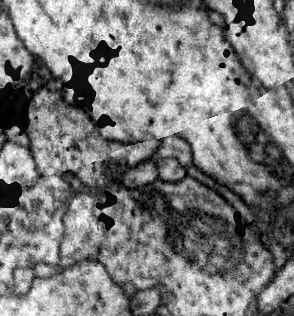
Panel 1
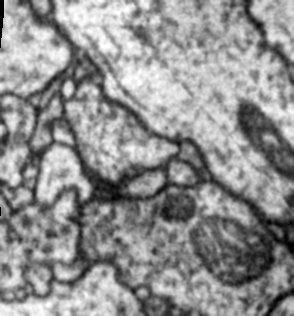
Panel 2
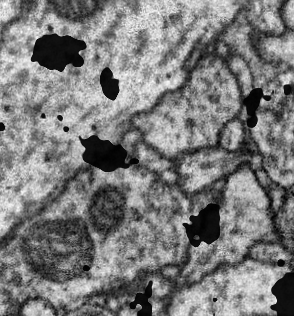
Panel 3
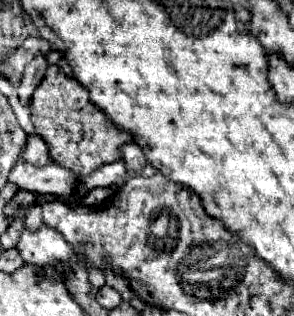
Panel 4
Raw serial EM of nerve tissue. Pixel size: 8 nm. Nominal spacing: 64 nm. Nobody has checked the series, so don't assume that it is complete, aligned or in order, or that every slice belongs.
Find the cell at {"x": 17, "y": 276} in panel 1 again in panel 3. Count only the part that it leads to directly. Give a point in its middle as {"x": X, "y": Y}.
{"x": 274, "y": 253}

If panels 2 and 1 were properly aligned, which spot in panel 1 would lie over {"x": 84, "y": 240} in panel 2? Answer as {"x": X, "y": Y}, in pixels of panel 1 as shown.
{"x": 64, "y": 235}

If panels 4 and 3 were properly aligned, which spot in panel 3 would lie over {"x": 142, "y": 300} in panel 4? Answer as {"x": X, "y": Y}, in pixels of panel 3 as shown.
{"x": 125, "y": 285}

